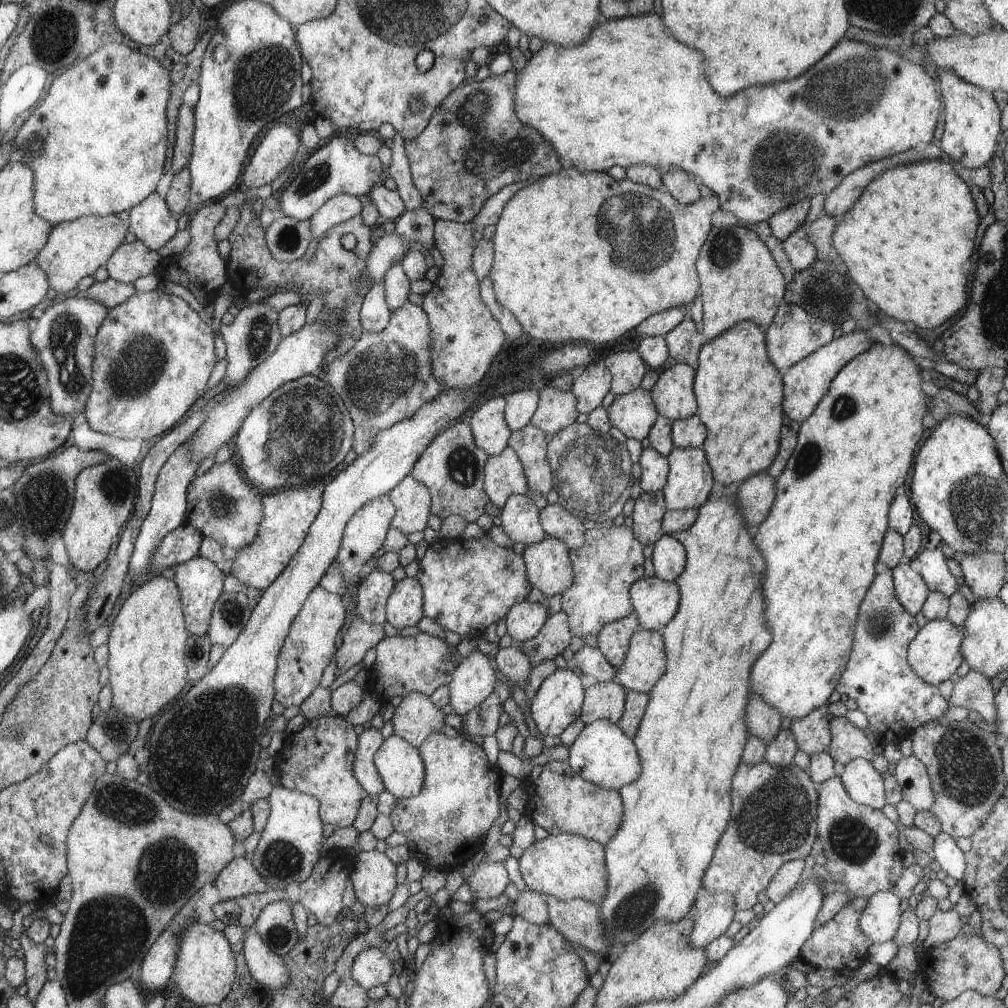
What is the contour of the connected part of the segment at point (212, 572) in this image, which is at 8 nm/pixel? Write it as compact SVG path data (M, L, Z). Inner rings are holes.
M198 555L184 564L177 564L173 569L175 572L173 581L180 588L180 598L184 606L186 630L191 630L192 636L206 636L211 629L211 618L216 601L223 594L222 587L226 575L215 562L210 562Z

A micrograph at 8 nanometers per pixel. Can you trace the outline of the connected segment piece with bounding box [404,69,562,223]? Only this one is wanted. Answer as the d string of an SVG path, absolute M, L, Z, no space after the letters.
M516 70L490 75L484 80L473 79L450 94L432 113L424 132L414 141L406 140L406 156L411 164L413 182L418 188L424 207L435 219L470 223L482 210L490 196L512 182L540 179L562 168L555 147L532 126L520 122L515 110Z

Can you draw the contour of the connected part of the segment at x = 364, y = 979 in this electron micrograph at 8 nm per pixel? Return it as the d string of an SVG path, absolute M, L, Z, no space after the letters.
M370 947L360 952L352 965L351 975L369 992L374 987L386 987L388 980L392 978L392 956L385 953L383 950Z

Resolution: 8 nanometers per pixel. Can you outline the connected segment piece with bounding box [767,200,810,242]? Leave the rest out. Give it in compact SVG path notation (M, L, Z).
M809 200L797 202L788 206L788 208L784 208L784 210L780 210L778 214L767 220L772 230L771 235L784 242L792 232L796 232L798 228L805 224L809 210Z

